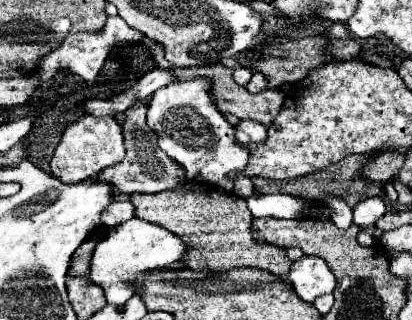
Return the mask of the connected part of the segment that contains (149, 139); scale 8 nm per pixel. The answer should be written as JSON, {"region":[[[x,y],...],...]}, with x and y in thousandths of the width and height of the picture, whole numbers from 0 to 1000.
{"region":[[[330,309],[330,316],[335,316],[330,328],[301,347],[306,378],[296,391],[296,422],[301,422],[301,453],[306,453],[306,491],[296,509],[282,509],[252,528],[238,547],[238,559],[282,578],[291,603],[388,603],[417,584],[437,584],[437,572],[451,566],[447,528],[383,459],[379,416],[354,391],[359,316],[345,316],[345,309]]]}

